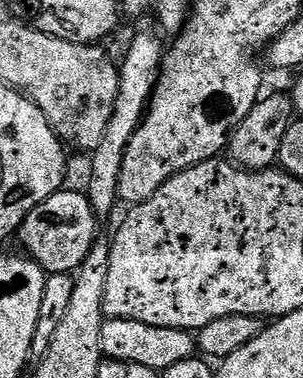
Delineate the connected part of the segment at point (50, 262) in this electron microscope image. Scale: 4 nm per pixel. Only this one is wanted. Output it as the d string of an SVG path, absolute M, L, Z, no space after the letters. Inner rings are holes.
M63 188L57 190L48 200L36 204L32 212L23 220L18 229L16 242L19 242L26 257L41 264L47 275L74 274L88 256L92 244L100 237L99 215L94 213L89 197L78 190Z

